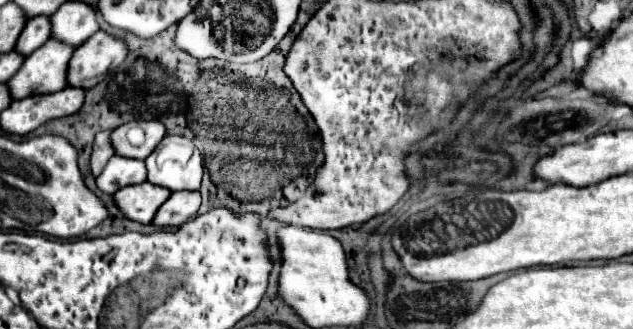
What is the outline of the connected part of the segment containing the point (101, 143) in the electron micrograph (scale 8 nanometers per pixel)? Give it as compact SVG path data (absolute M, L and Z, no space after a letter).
M109 130L107 132L99 132L95 136L95 142L93 142L93 152L91 152L91 174L93 176L99 176L103 172L103 166L109 162L109 158L113 156L113 150L111 150L111 144L107 142L107 134L111 134Z

